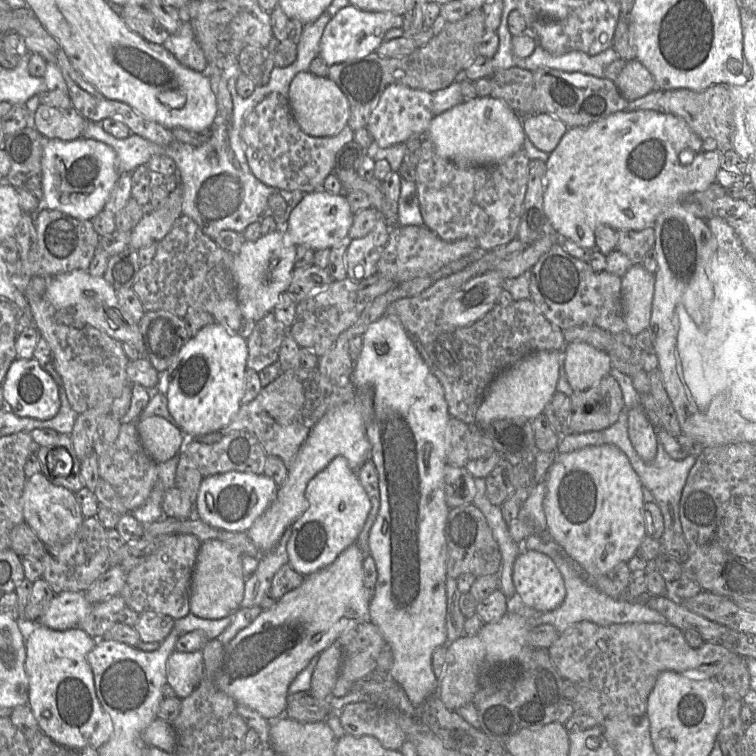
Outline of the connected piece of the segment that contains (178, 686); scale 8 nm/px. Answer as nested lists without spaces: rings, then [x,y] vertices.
[[[202,650],[195,652],[173,651],[166,664],[167,684],[170,685],[177,698],[183,699],[196,688],[204,674],[204,660]]]

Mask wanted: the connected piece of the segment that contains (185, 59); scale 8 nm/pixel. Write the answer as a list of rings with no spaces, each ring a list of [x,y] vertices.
[[[183,21],[178,32],[170,35],[163,46],[182,65],[197,72],[204,72],[206,58],[189,21]]]

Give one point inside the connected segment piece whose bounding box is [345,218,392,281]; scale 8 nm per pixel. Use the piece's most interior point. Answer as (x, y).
(362, 255)

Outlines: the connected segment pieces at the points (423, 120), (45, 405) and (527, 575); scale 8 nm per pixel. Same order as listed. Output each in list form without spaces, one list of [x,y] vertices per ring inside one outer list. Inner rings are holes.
[[[391,84],[383,91],[378,104],[371,112],[366,129],[373,138],[374,144],[380,148],[388,148],[405,143],[415,136],[424,136],[433,118],[432,93]]]
[[[15,359],[1,385],[5,402],[19,417],[49,420],[55,417],[60,410],[58,386],[36,359]]]
[[[522,550],[513,565],[512,580],[522,603],[545,613],[559,607],[566,596],[563,577],[554,561],[535,550]]]

